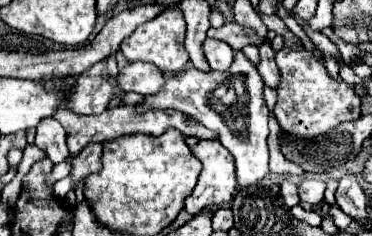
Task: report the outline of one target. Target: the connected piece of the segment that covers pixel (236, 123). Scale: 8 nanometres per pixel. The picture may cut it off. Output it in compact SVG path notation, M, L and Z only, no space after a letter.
M242 51L234 57L232 67L226 73L202 73L194 67L178 71L168 77L166 85L140 103L140 111L146 109L178 109L208 129L218 131L218 141L236 159L236 179L240 187L260 183L268 173L268 107L262 95L264 81L256 67L244 57Z

